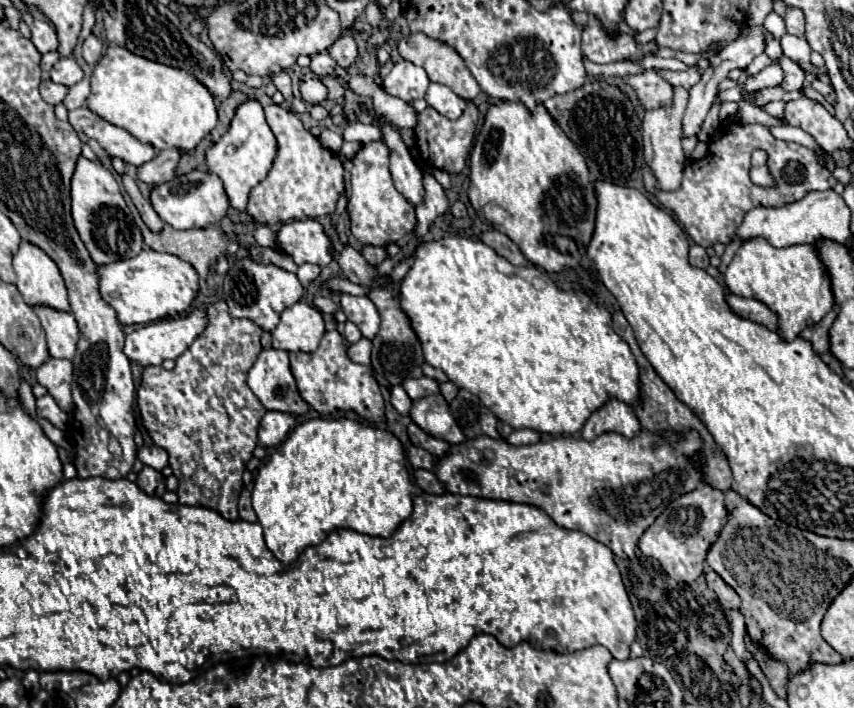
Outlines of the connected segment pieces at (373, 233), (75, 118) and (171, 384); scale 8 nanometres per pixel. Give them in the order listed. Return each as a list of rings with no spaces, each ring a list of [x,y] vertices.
[[[384,140],[364,144],[356,156],[354,166],[350,170],[350,198],[348,198],[348,214],[350,214],[350,230],[362,242],[370,246],[386,246],[390,242],[398,242],[408,236],[416,226],[414,206],[394,188],[390,176],[390,148]]]
[[[86,106],[72,110],[68,122],[76,132],[84,132],[88,138],[94,138],[110,156],[122,158],[126,164],[142,166],[158,154],[154,146],[136,140],[130,132],[106,122]]]
[[[216,300],[208,306],[208,326],[202,336],[176,358],[174,370],[164,370],[162,366],[146,366],[142,374],[142,384],[138,388],[138,408],[142,422],[152,436],[154,444],[164,448],[170,456],[170,468],[180,480],[178,498],[180,504],[206,506],[220,512],[226,520],[238,520],[238,496],[242,490],[242,472],[246,462],[258,444],[258,424],[266,414],[266,408],[252,394],[246,384],[246,374],[250,364],[256,360],[260,346],[262,328],[252,320],[232,318],[224,300]]]

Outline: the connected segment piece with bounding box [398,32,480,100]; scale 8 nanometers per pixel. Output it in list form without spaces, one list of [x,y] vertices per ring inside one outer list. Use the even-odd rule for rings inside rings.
[[[416,32],[416,34],[410,34],[408,38],[402,38],[400,44],[398,44],[398,52],[404,60],[420,66],[426,70],[428,78],[432,82],[438,82],[438,84],[446,84],[448,88],[452,88],[458,96],[462,96],[464,100],[474,100],[478,94],[480,94],[480,86],[478,82],[474,80],[474,76],[470,74],[468,66],[464,64],[462,56],[452,48],[448,46],[446,42],[442,40],[436,40],[436,38],[430,38],[422,32]]]

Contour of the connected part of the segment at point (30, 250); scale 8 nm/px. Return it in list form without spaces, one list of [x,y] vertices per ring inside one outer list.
[[[22,242],[14,254],[16,286],[26,304],[44,304],[56,310],[70,310],[64,278],[56,262],[36,244]]]

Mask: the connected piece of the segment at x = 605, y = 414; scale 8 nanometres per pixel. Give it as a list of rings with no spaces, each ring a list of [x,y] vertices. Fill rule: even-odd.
[[[610,400],[598,412],[594,412],[590,416],[590,420],[584,424],[582,438],[590,442],[604,432],[618,432],[626,438],[634,438],[640,430],[642,428],[638,424],[634,410],[628,404],[622,404],[618,400]]]

